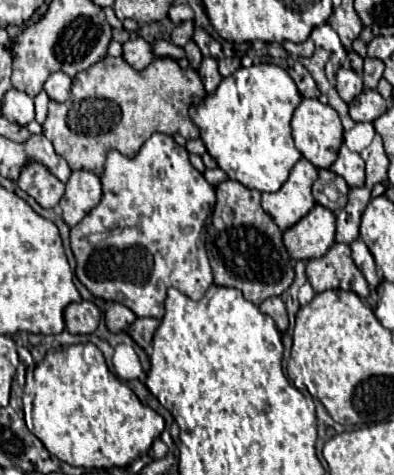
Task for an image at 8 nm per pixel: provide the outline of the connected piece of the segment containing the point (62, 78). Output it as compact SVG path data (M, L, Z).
M63 71L51 73L45 81L45 93L51 101L67 101L67 97L71 95L71 79Z

